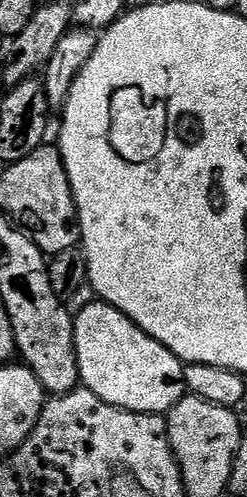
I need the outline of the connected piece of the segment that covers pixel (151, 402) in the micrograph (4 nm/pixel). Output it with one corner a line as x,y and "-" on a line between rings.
97,302
86,306
82,314
74,317
76,326
76,357
80,371
80,384
89,388
102,402
115,408
131,412
154,412
167,414
172,407
186,395
184,387
184,364
162,342
150,338
126,314
122,314
114,306

